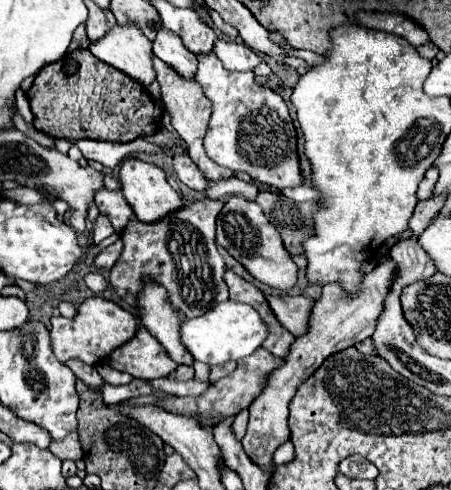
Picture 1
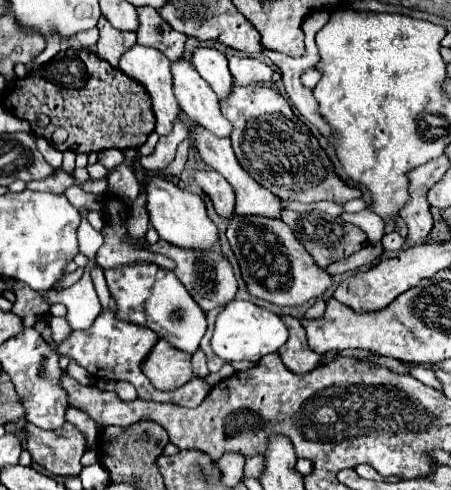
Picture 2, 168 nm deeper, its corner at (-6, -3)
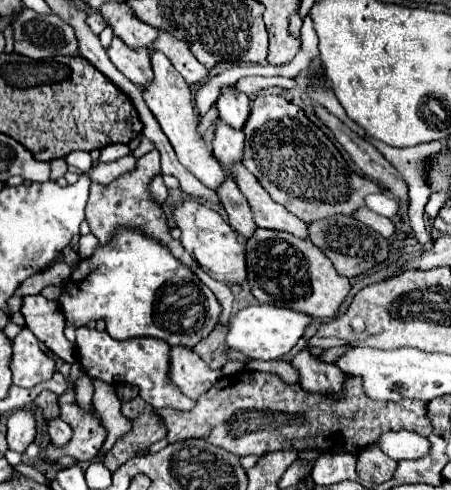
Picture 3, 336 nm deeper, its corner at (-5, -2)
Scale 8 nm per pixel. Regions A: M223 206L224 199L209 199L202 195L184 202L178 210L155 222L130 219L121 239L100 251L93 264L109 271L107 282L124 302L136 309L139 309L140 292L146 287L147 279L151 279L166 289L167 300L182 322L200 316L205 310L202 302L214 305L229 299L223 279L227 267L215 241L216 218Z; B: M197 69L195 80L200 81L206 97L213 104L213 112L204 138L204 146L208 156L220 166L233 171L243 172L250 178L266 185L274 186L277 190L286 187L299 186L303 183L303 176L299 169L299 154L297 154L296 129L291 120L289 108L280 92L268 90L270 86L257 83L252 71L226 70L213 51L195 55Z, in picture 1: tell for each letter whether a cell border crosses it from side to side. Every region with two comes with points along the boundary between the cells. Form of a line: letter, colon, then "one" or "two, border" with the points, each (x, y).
A: two, border (121, 239), (122, 249), (109, 271)
B: one

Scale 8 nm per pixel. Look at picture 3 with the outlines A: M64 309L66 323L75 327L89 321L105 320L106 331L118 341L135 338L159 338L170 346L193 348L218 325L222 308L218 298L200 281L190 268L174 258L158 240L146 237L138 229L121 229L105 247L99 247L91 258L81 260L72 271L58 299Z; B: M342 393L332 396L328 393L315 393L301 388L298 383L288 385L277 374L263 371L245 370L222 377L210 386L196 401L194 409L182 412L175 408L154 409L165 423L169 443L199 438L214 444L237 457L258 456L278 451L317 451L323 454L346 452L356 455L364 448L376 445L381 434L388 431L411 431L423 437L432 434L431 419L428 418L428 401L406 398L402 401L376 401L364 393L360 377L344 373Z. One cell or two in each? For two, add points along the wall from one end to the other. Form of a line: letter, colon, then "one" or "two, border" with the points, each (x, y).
A: one
B: one

